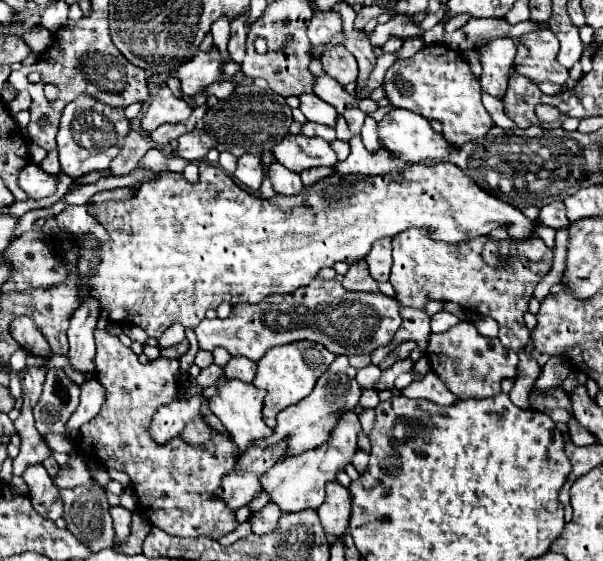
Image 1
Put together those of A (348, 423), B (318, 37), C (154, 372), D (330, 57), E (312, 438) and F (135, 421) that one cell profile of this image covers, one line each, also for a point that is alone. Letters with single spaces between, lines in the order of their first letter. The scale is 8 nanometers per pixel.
A
B
C F
D
E

